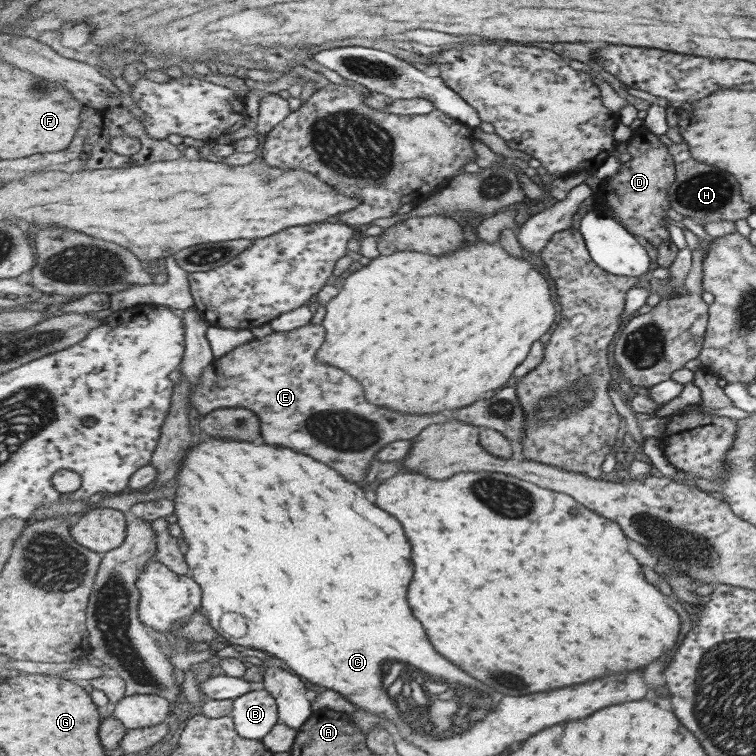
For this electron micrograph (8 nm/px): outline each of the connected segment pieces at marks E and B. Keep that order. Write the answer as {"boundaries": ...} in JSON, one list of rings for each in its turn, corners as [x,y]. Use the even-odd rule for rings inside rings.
{"boundaries":[[[[309,323],[291,332],[272,332],[236,348],[221,358],[215,358],[203,371],[199,387],[193,390],[194,408],[203,416],[218,409],[241,407],[252,410],[262,420],[264,443],[286,446],[313,456],[315,460],[330,465],[353,483],[367,476],[371,462],[387,444],[395,440],[413,440],[428,426],[443,424],[451,419],[445,414],[431,414],[431,416],[399,414],[389,408],[379,408],[369,404],[365,400],[363,386],[355,378],[351,378],[342,368],[337,368],[334,364],[318,360],[318,352],[326,339],[327,332],[322,323],[320,325]]],[[[254,690],[233,701],[238,733],[249,740],[262,740],[278,725],[278,701],[267,690]]]]}

